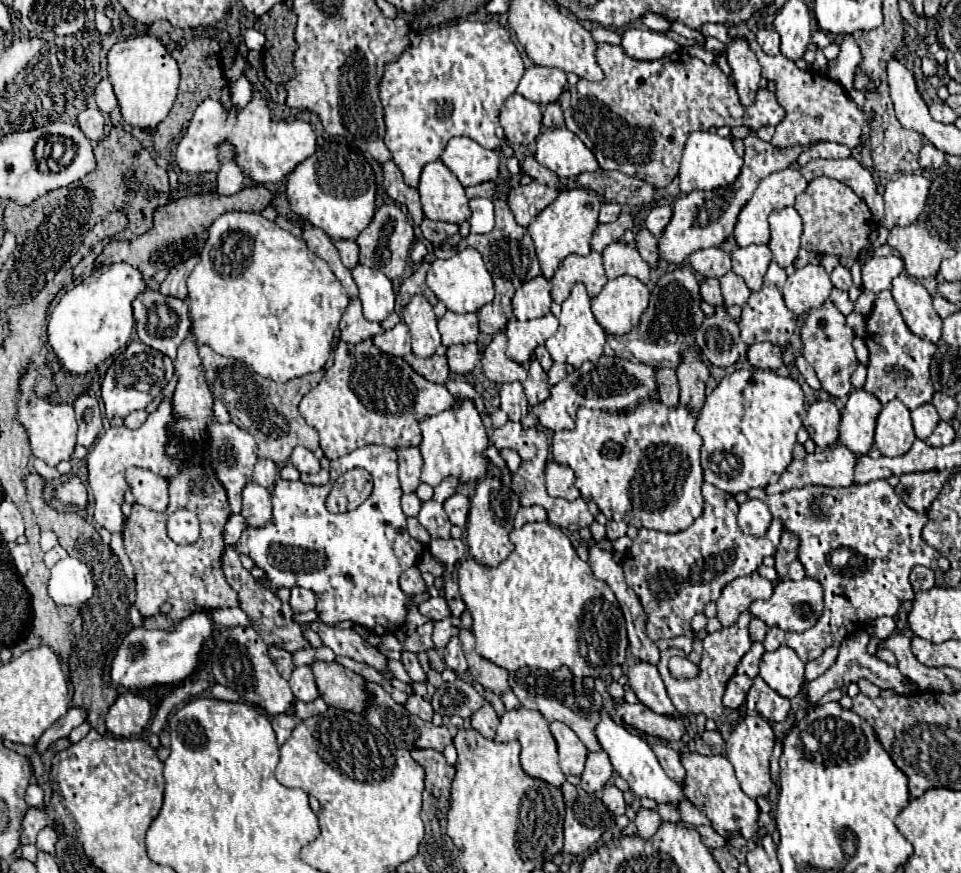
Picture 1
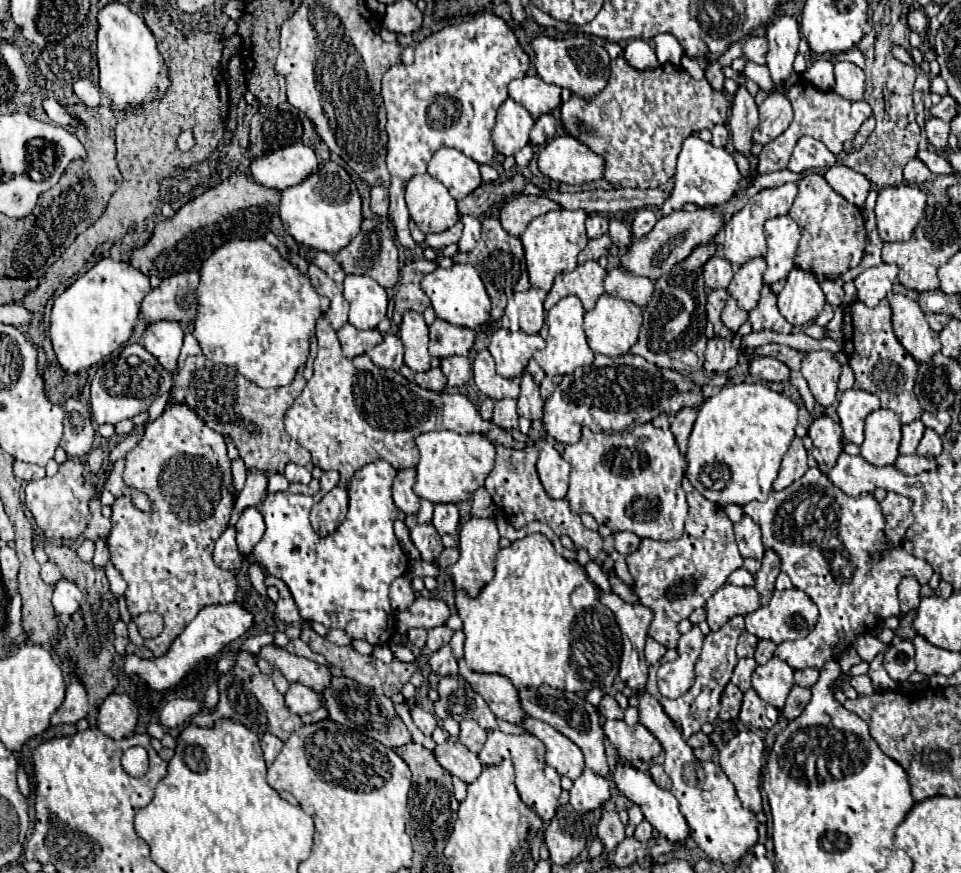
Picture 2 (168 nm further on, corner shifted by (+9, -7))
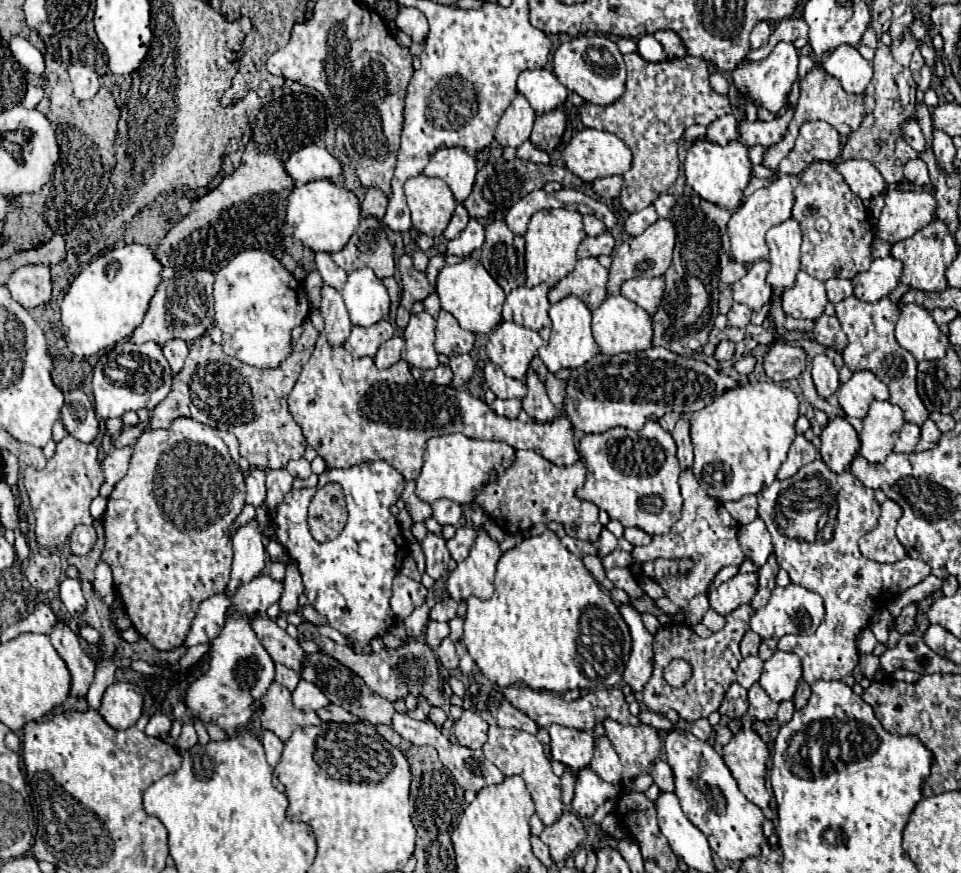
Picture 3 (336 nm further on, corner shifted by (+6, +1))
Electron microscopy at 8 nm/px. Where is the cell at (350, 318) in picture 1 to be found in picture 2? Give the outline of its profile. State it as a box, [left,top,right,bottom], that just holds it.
[337,323,383,359]

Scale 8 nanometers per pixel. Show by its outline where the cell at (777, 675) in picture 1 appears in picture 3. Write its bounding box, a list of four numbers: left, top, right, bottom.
[760,651,802,701]

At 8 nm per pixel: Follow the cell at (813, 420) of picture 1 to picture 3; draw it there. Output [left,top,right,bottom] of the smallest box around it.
[820,417,860,473]

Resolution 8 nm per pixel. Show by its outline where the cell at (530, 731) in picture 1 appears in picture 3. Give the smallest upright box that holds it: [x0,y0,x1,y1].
[482,725,562,825]

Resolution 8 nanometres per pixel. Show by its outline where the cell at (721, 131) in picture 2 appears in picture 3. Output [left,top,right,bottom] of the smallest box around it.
[706,115,738,145]

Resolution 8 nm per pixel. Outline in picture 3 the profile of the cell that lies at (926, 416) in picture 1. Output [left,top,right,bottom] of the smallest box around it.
[894,423,920,453]

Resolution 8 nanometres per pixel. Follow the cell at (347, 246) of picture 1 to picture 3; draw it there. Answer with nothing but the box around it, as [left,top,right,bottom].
[316,253,346,291]

